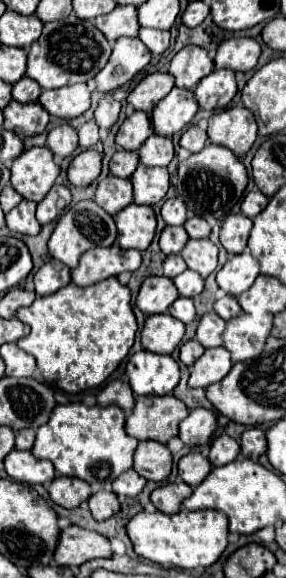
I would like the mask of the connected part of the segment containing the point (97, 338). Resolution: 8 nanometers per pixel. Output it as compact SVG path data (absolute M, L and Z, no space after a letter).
M116 276L86 288L68 284L50 296L36 298L36 302L18 310L16 318L30 326L30 334L20 338L18 346L36 358L46 384L70 394L98 388L130 352L138 330L130 290Z

